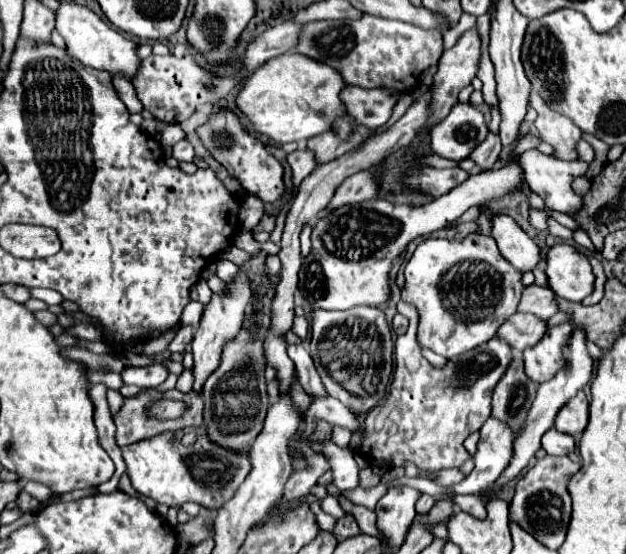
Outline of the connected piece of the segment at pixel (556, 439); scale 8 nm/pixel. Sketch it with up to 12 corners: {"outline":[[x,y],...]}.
{"outline":[[551,428],[541,446],[551,456],[567,456],[575,450],[575,438]]}

